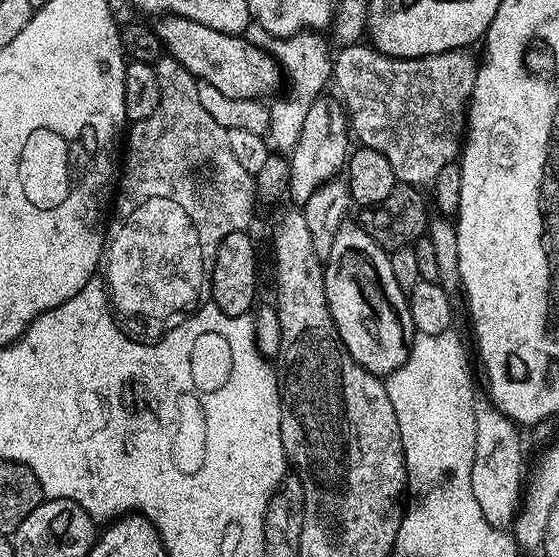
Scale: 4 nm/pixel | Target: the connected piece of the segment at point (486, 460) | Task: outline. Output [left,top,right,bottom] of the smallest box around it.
[472,405,524,529]

